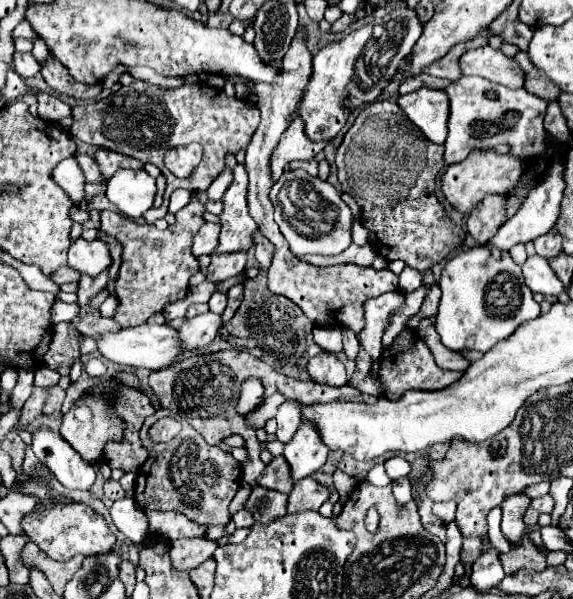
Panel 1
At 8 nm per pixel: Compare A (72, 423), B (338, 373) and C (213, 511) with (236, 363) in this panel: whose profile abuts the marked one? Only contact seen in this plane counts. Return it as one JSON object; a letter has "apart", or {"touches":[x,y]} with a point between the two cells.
{"A":"apart","B":{"touches":[328,385]},"C":{"touches":[203,437]}}

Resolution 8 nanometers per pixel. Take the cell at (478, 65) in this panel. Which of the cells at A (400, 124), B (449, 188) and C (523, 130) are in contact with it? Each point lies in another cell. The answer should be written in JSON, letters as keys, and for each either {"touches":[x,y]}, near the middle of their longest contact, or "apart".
{"A":"apart","B":"apart","C":{"touches":[492,82]}}

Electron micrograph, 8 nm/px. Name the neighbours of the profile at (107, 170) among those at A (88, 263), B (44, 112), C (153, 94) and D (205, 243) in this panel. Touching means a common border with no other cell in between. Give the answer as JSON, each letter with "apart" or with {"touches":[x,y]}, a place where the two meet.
{"A":"apart","B":"apart","C":{"touches":[122,153]},"D":"apart"}

